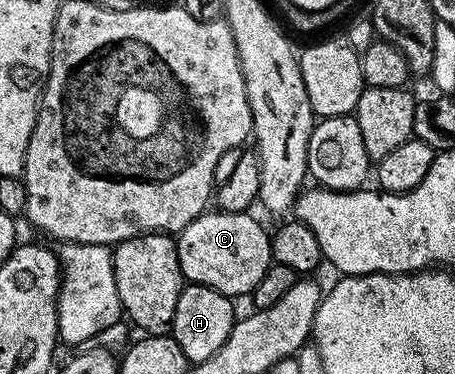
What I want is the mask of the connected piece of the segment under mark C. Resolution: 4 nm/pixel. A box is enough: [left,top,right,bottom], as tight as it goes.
[175,212,273,300]

